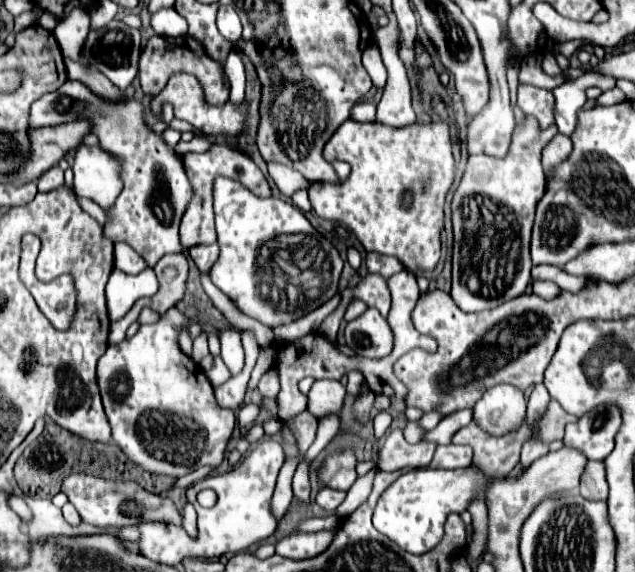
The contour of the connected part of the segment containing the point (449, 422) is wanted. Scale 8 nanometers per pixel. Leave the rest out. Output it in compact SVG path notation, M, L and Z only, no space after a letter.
M462 409L462 411L456 411L456 413L450 413L446 415L436 429L428 431L426 433L426 441L436 441L438 445L448 445L452 441L452 435L462 429L464 425L468 425L472 421L472 409Z

